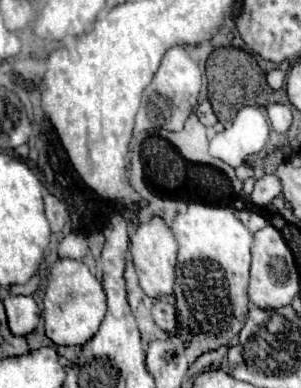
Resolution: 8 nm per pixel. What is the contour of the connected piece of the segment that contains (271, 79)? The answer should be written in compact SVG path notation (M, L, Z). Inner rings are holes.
M275 68L275 70L271 70L271 72L267 74L267 84L269 84L273 90L279 90L279 88L283 86L283 82L285 82L285 72L283 72L283 70Z

